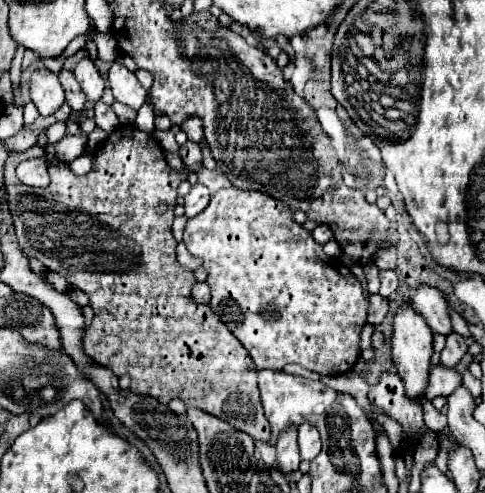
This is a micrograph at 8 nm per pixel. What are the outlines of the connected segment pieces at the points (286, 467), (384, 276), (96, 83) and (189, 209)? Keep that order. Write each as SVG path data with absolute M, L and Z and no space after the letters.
M286 430L282 438L276 444L276 466L278 470L288 476L290 472L296 472L300 464L298 456L298 442L296 442L296 430Z
M392 268L380 270L380 282L382 282L380 296L384 296L384 298L388 298L398 288L398 278L396 278L396 272Z
M84 56L84 58L78 62L78 66L76 66L76 70L74 70L74 76L78 78L78 84L82 86L86 98L88 98L90 102L98 102L100 96L102 96L102 90L104 90L104 80L102 80L100 72L96 70L94 62L92 62L88 56Z
M196 182L196 184L190 188L188 196L184 198L186 216L188 216L188 218L192 218L192 216L200 214L200 212L202 212L202 210L208 206L208 202L210 202L210 194L208 194L208 188L206 188L204 184Z

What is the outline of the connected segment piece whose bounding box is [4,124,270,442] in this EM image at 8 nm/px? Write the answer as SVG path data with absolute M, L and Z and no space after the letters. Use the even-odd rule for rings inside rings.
M122 124L116 128L116 132L104 142L104 146L100 148L100 152L96 154L96 160L92 164L92 170L84 176L74 176L66 164L54 164L50 170L52 176L52 186L48 188L32 188L22 184L14 170L22 160L34 158L34 156L42 156L42 146L32 146L24 152L10 152L6 166L4 166L4 186L6 186L6 196L8 196L8 208L14 220L14 228L16 228L16 238L18 238L18 246L22 248L22 252L28 258L36 258L40 260L50 272L58 272L62 278L68 280L68 284L72 288L82 290L88 298L90 298L90 306L94 310L94 318L90 322L90 326L86 326L84 330L84 338L82 338L82 346L86 356L90 356L94 362L110 368L116 376L124 376L128 374L132 380L132 388L138 394L148 394L152 398L156 398L160 404L168 404L172 398L180 398L188 408L200 408L220 420L226 420L228 424L232 424L234 428L250 434L252 438L258 438L262 442L268 442L270 438L270 426L266 422L266 416L262 414L262 404L260 404L260 392L258 392L258 382L256 382L256 370L252 370L252 358L250 354L246 354L246 348L230 334L230 330L226 330L226 326L222 324L222 320L208 308L202 304L194 304L190 300L190 288L196 284L194 276L190 270L184 270L178 262L176 262L176 240L172 236L172 220L174 220L174 208L176 208L176 188L180 184L182 178L186 178L186 170L178 172L172 170L168 166L168 162L164 160L164 152L158 144L156 138L152 138L150 134L138 130L132 124ZM158 202L166 202L170 206L170 210L164 216L156 214L156 204Z

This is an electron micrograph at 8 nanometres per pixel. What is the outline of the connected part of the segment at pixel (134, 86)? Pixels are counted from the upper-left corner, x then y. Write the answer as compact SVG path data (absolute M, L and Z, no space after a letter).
M114 62L108 72L108 82L114 92L114 100L138 110L148 100L148 90L136 80L134 72L124 68L122 64Z

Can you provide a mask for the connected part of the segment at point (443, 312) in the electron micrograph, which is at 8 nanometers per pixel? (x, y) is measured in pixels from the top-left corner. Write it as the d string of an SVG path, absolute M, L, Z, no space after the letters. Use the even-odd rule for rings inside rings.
M418 284L414 288L414 296L410 300L410 306L418 314L422 314L422 318L428 322L432 332L440 332L440 334L452 332L448 310L446 310L446 300L440 294L440 290L436 290L428 284Z

